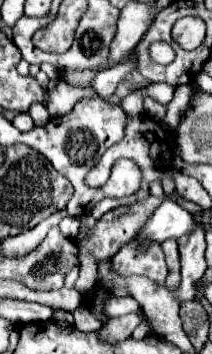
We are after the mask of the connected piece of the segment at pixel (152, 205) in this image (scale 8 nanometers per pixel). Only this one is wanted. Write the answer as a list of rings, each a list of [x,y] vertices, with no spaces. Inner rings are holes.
[[[147,196],[145,200],[141,200],[141,204],[133,204],[133,206],[121,206],[121,208],[115,208],[111,212],[107,212],[99,222],[97,226],[91,228],[91,234],[85,242],[79,242],[79,248],[81,248],[81,254],[79,254],[79,260],[81,260],[81,272],[79,272],[79,280],[75,284],[77,292],[79,294],[85,294],[89,292],[95,282],[97,282],[97,266],[95,262],[99,260],[107,260],[111,256],[115,256],[119,252],[119,248],[123,244],[127,244],[127,240],[131,240],[131,236],[135,232],[139,232],[139,228],[147,222],[147,218],[155,212],[157,204],[161,204],[161,198],[155,198],[155,196]]]

